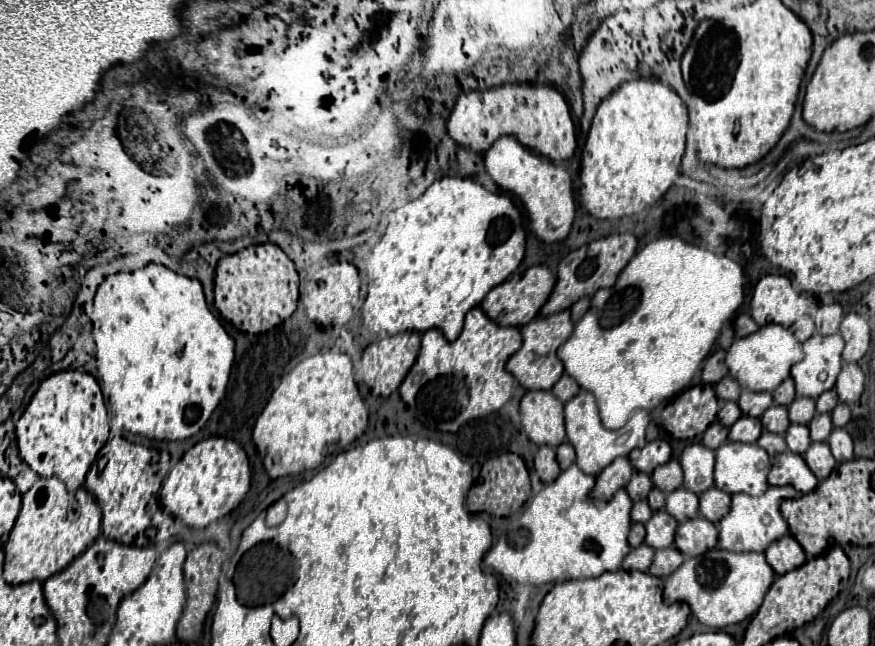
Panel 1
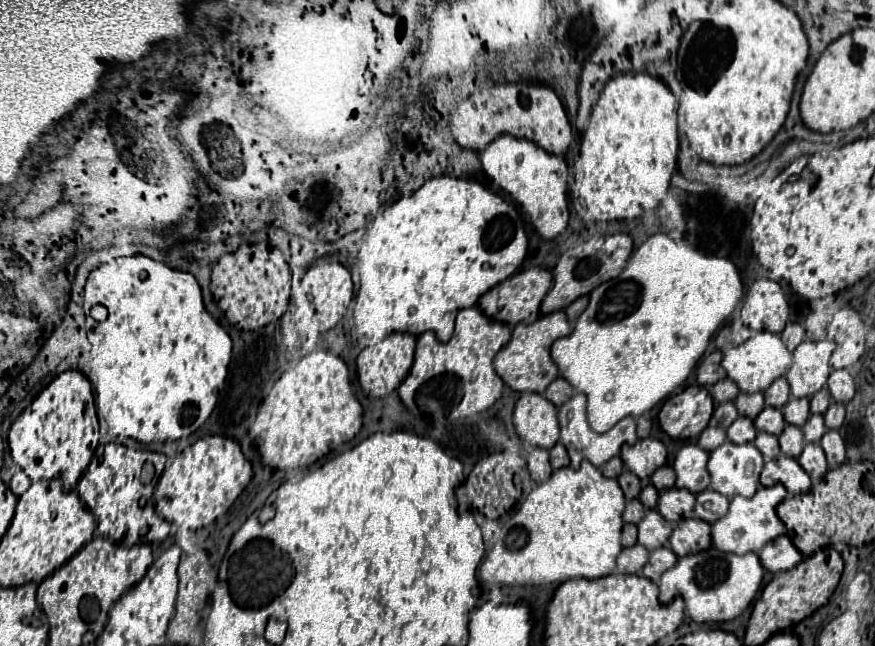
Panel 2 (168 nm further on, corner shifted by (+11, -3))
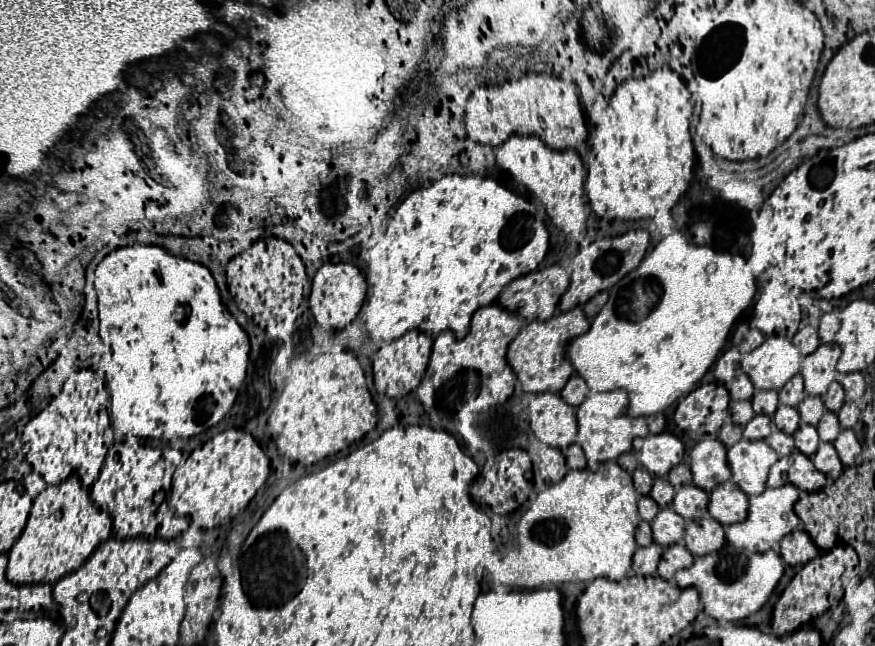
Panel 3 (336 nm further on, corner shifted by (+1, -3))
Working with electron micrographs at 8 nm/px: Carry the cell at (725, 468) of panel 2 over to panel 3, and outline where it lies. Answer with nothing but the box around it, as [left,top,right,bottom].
[728,438,776,496]

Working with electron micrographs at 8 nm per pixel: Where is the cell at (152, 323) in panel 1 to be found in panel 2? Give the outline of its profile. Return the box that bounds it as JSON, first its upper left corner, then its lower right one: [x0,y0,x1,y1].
[84,254,232,442]

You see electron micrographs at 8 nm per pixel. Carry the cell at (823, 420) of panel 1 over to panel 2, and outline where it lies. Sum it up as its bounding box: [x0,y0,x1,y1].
[802,414,826,442]

